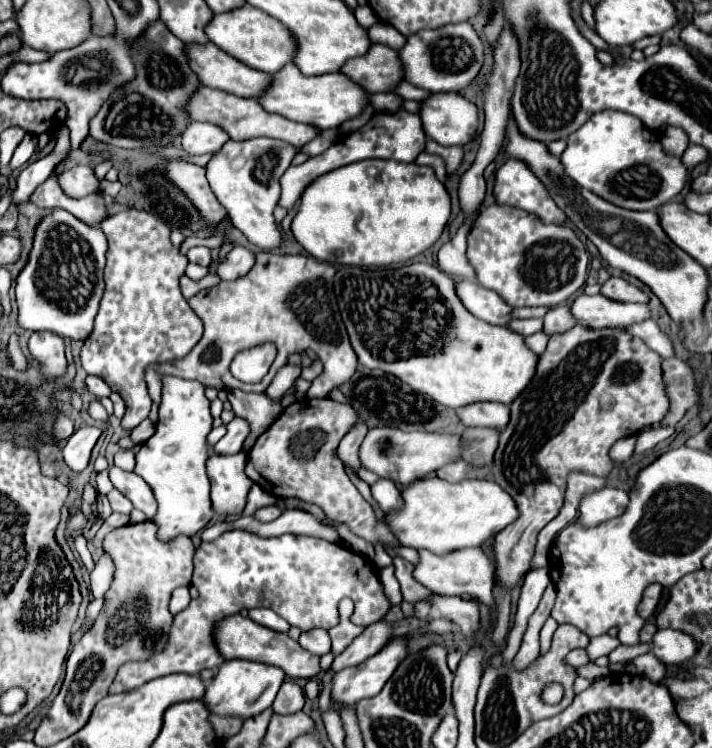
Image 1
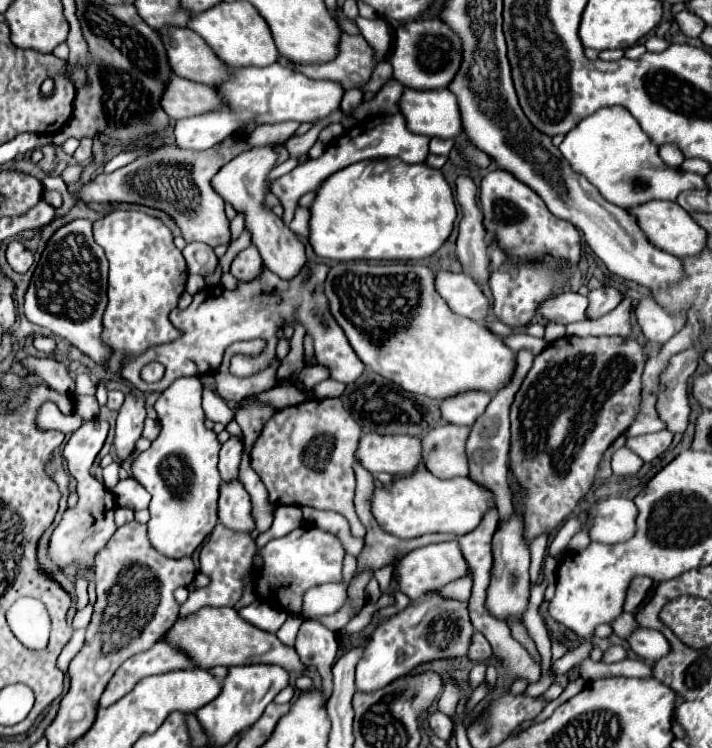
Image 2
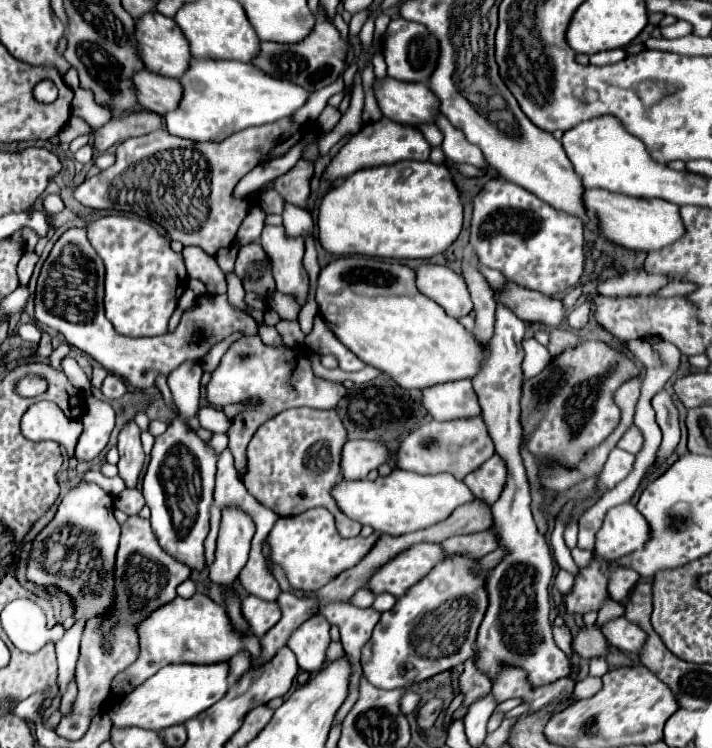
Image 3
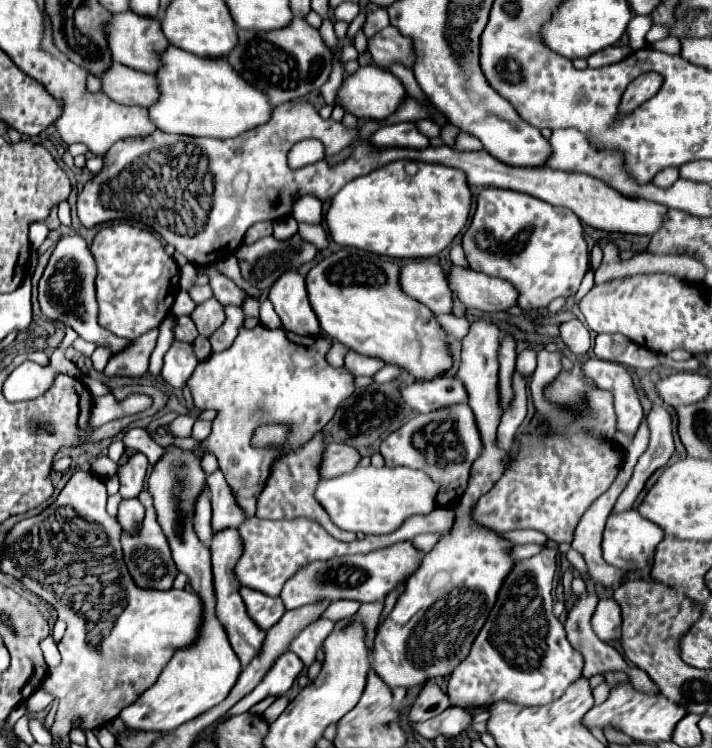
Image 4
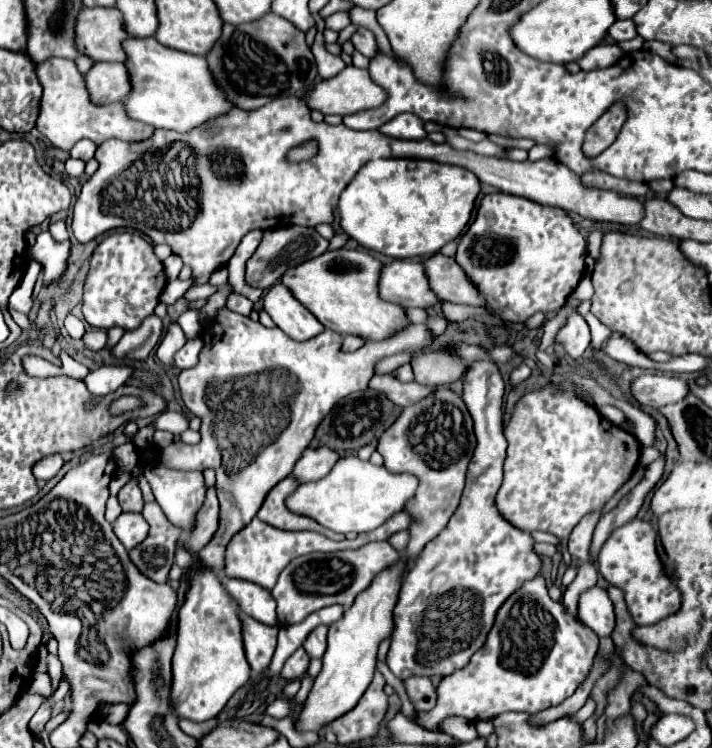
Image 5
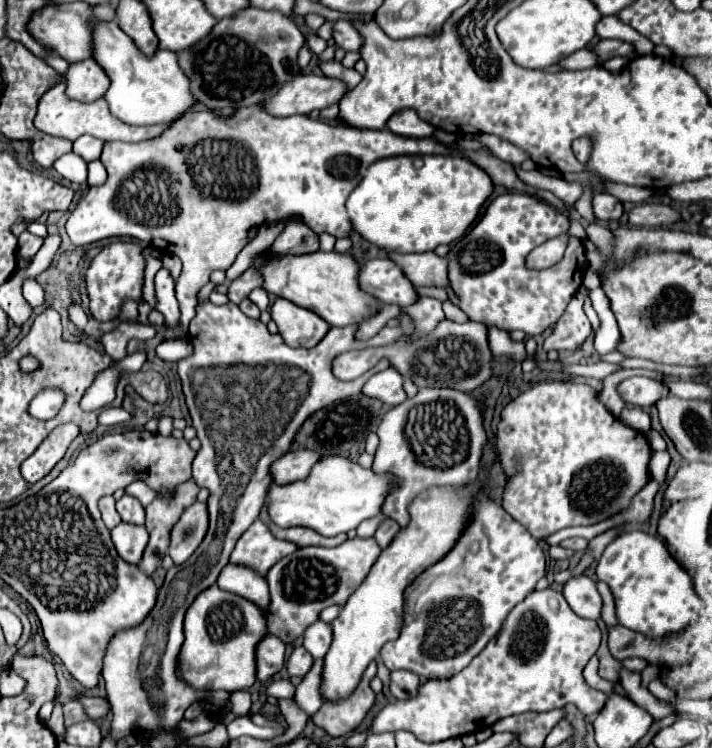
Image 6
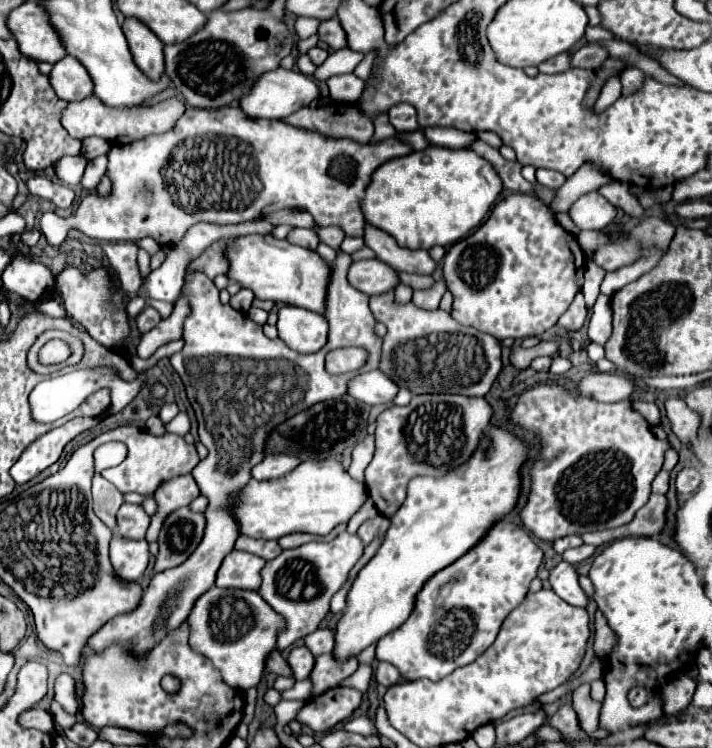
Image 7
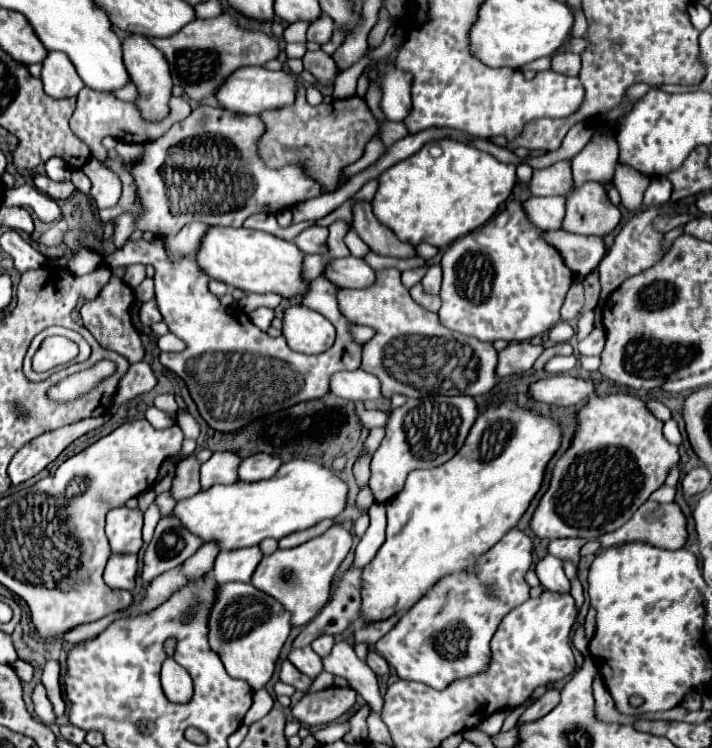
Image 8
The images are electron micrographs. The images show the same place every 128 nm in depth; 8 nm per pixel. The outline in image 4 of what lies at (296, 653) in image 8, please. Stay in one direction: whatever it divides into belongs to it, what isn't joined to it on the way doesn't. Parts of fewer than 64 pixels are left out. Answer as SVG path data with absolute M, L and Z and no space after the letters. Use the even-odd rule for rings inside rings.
M290 650L284 652L274 662L274 666L264 676L264 680L248 696L244 696L244 700L240 700L240 704L236 704L236 708L232 708L232 712L228 716L232 716L232 714L236 716L240 712L248 712L254 704L258 704L266 696L282 696L294 684L294 680L298 678L302 668L304 668L304 664L294 652L290 652Z

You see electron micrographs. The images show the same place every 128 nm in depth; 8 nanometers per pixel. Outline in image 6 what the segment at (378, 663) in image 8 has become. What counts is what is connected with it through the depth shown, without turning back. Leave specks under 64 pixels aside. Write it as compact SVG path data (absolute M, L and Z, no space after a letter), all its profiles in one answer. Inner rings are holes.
M392 670L390 672L390 692L396 698L404 700L404 696L414 696L418 686L420 686L420 680L416 674L406 672L406 670Z

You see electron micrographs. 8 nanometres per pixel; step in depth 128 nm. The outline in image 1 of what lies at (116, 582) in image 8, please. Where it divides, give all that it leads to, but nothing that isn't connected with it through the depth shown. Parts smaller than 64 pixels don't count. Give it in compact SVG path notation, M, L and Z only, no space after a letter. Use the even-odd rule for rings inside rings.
M112 466L110 480L134 504L134 508L142 510L148 518L152 518L156 514L156 500L152 496L152 490L148 488L148 484L144 484L144 480L140 480L140 476Z

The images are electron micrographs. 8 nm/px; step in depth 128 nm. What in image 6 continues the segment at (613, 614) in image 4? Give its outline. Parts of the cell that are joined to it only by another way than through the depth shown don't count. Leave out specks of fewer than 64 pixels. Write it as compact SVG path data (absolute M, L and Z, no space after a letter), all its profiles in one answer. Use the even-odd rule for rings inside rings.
M586 574L582 576L570 576L564 582L562 594L566 598L566 602L570 604L570 608L582 616L582 618L590 618L590 620L598 620L600 618L600 608L602 608L602 600L600 594L596 592L594 580L590 580Z

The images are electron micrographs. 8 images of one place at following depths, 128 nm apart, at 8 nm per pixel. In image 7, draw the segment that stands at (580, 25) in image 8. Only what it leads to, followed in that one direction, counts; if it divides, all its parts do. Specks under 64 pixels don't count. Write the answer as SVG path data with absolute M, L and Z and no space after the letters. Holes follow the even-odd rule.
M586 26L584 30L584 38L588 42L600 42L600 40L618 40L614 34L604 28L598 28L598 26Z

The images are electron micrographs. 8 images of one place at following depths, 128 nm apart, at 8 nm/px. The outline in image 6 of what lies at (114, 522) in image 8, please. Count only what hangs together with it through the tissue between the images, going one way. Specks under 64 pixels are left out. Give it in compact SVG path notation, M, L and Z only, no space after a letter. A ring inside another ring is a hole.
M124 496L116 502L116 510L122 518L122 522L128 524L144 524L144 508L134 496Z

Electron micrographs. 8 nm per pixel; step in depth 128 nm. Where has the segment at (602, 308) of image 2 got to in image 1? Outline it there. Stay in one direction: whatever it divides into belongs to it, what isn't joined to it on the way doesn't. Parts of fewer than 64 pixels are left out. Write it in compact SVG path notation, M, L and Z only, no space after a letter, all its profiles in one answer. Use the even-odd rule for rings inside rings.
M610 278L608 282L604 282L600 294L616 302L648 302L648 296L640 288L628 284L622 278Z

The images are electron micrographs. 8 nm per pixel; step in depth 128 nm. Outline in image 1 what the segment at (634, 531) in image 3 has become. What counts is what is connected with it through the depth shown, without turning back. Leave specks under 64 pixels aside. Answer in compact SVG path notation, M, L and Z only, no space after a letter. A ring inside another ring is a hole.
M606 486L590 496L586 496L582 502L580 502L580 524L586 526L586 528L594 528L594 526L600 526L608 520L614 520L618 518L620 514L624 514L626 506L628 506L628 494L622 490L622 488L612 488L612 486Z

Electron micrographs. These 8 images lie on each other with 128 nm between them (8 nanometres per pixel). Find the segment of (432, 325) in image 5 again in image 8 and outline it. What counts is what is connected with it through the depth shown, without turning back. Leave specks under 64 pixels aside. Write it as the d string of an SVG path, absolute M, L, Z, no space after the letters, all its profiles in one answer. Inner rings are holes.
M432 264L426 272L426 276L422 278L422 284L424 284L426 292L438 294L440 292L440 282L442 282L442 268L440 268L440 264Z

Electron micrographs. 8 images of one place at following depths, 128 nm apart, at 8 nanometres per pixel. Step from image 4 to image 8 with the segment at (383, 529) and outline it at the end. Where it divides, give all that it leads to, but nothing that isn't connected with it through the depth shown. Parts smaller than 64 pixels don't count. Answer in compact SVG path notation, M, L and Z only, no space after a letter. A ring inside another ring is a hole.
M292 460L280 466L276 476L268 480L260 480L260 482L238 480L236 484L216 484L208 490L200 490L198 494L176 502L170 516L176 516L188 532L192 532L202 540L202 544L216 542L220 550L236 550L236 548L256 546L266 538L280 540L282 536L288 536L298 530L306 530L324 518L336 518L346 506L346 494L348 494L348 486L332 470L312 460Z

